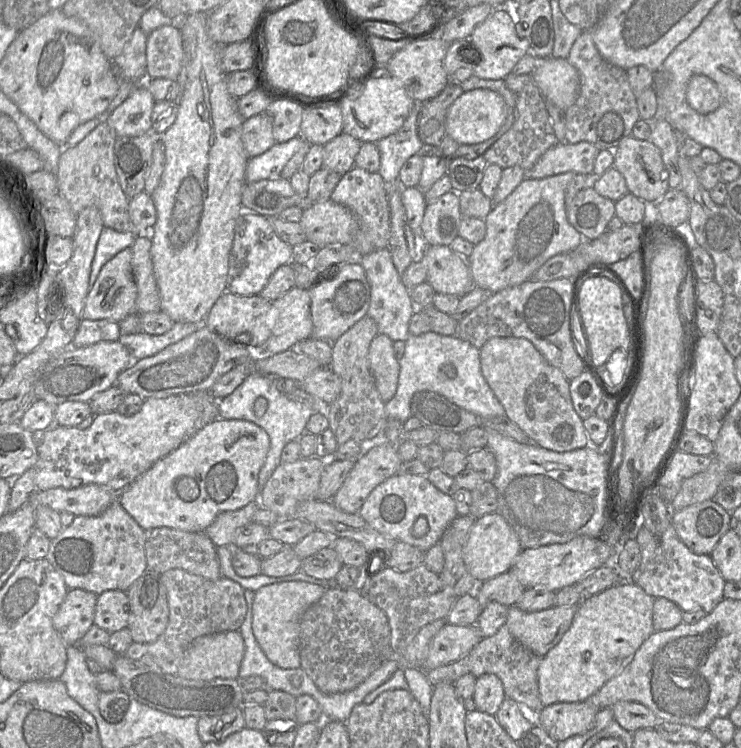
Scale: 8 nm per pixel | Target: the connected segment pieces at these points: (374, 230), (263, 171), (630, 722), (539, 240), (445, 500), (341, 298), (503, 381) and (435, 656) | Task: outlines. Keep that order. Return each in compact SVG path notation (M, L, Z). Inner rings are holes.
M356 166L352 167L342 175L330 199L348 207L358 222L358 229L351 243L345 245L351 245L361 256L382 248L388 248L390 210L387 185L378 172L369 172Z
M295 136L286 142L275 143L259 156L249 158L245 171L246 183L279 178L283 167L299 149L302 140L302 137Z
M618 701L611 708L614 720L630 732L640 728L654 728L661 721L653 711L638 702Z
M565 172L542 179L525 177L502 202L494 204L486 216L486 234L474 245L467 258L474 285L488 293L518 286L552 256L568 253L584 240L569 223L565 206L565 190L576 173Z
M396 474L371 492L361 507L359 515L379 533L397 542L415 546L426 553L440 544L446 529L458 517L458 512L454 498L441 492L427 476ZM420 516L428 519L429 531L425 536L416 538L412 534L412 528Z
M343 263L338 266L333 266L331 272L336 274L332 278L320 278L317 283L308 289L310 295L310 311L313 323L311 338L334 342L351 328L361 318L366 316L370 304L370 285L367 281L364 268L360 263Z
M493 337L479 350L483 377L504 407L505 415L528 435L531 443L554 452L586 447L589 436L583 420L573 408L569 381L543 358L530 341L517 337Z
M447 623L434 636L422 670L427 672L461 659L481 639L482 635L476 625L459 626Z

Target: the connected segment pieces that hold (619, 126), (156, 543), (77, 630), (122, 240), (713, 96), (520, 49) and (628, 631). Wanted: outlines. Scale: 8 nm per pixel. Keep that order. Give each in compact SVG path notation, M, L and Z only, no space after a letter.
M583 31L577 37L566 59L578 71L580 90L575 103L564 111L565 141L570 144L587 141L600 150L614 151L623 139L631 135L635 123L641 119L637 108L636 96L629 84L627 70L608 62L602 57L594 44L590 31Z
M156 527L145 530L147 570L163 573L179 568L209 580L222 577L217 546L204 531L184 531L171 527Z
M69 589L53 617L53 626L67 646L79 645L94 624L98 595L83 589Z
M103 227L91 265L89 289L94 285L102 267L122 250L131 248L135 238L136 236L132 233Z
M697 74L692 76L688 82L686 99L695 111L708 114L720 106L721 94L717 84L712 79Z
M496 8L478 24L469 38L481 53L481 60L475 67L473 75L483 79L505 79L517 62L530 52L530 44L526 37L520 38L517 35L516 17L501 8Z
M619 581L577 605L571 626L541 659L537 669L539 698L543 706L559 702L581 702L622 670L622 662L633 657L654 632L653 597L632 581Z

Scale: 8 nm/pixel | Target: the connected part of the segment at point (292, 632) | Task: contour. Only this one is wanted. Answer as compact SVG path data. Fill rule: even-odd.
M304 581L274 583L255 591L252 628L254 636L274 665L283 669L300 668L299 633L300 620L304 612L319 601L326 588Z

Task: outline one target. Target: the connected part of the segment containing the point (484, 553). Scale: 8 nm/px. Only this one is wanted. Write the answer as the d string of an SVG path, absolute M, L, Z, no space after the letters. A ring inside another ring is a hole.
M494 512L475 521L463 550L463 560L469 574L483 583L509 571L521 551L522 547L514 530L500 514Z

